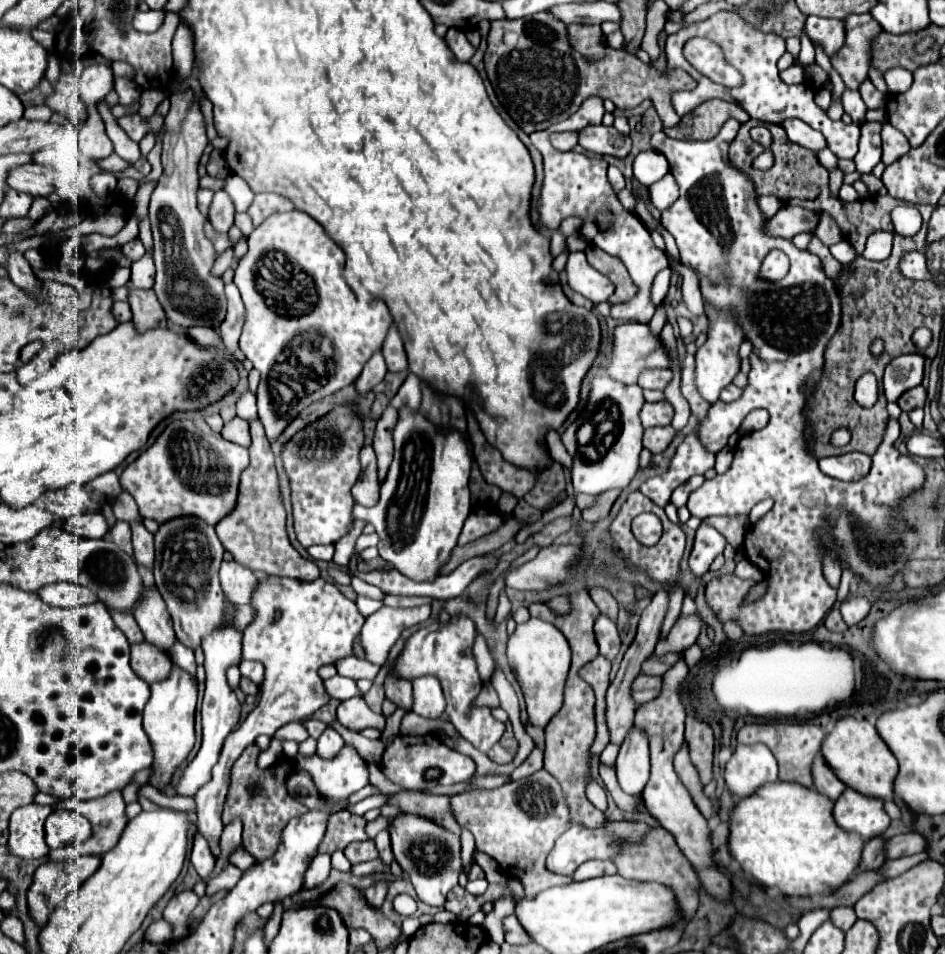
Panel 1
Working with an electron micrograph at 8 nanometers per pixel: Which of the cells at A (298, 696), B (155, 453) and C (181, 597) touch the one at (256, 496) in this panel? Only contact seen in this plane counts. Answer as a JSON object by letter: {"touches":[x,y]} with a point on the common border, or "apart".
{"A":{"touches":[294,578]},"B":{"touches":[238,490]},"C":{"touches":[219,539]}}

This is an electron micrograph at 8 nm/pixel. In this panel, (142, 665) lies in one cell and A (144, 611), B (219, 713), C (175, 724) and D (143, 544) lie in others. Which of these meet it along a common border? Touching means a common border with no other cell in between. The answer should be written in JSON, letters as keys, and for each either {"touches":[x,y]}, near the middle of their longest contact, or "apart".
{"A":{"touches":[157,646]},"B":"apart","C":{"touches":[165,678]},"D":"apart"}

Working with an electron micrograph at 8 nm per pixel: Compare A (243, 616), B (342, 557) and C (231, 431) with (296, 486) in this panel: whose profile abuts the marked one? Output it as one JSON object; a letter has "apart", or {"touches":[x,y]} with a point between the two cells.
{"A":"apart","B":{"touches":[345,534]},"C":"apart"}

